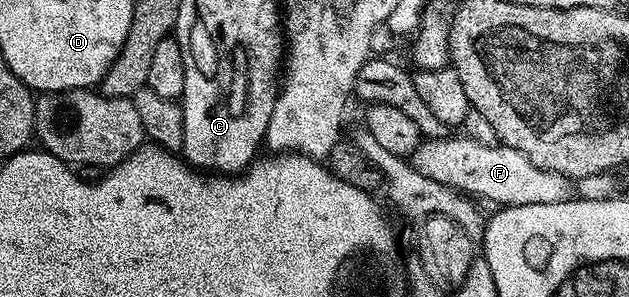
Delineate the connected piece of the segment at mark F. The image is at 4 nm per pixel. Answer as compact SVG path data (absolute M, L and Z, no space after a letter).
M467 137L424 139L410 156L410 164L422 177L430 177L469 197L481 195L495 205L554 205L573 198L573 180L562 173L543 171L522 153L503 145L478 145Z

